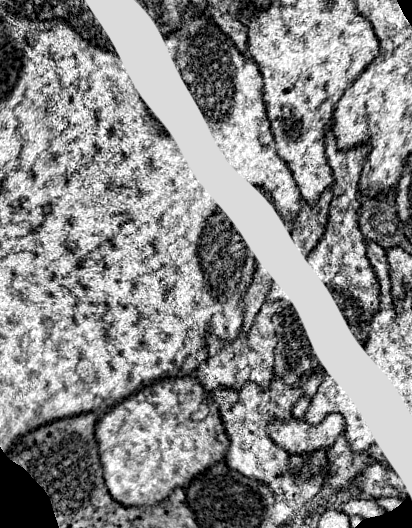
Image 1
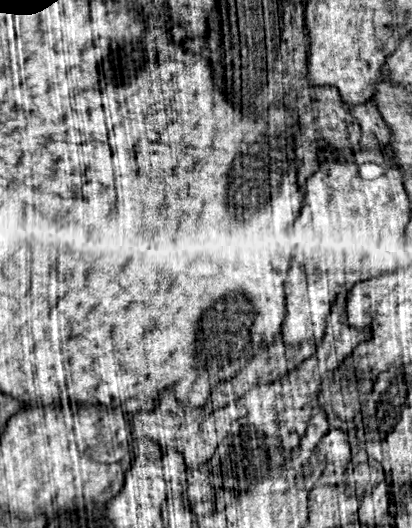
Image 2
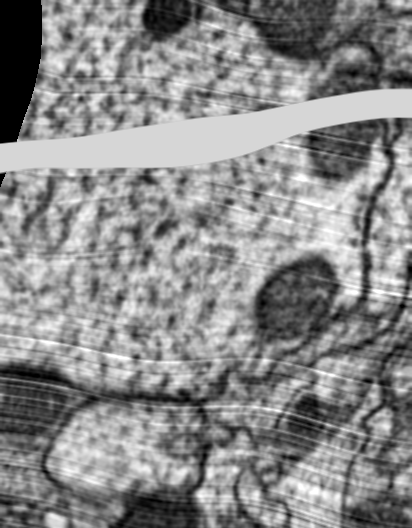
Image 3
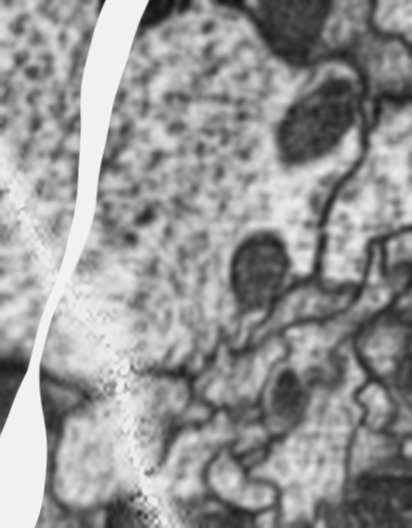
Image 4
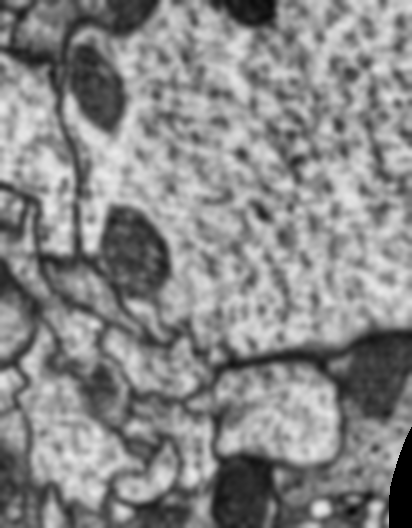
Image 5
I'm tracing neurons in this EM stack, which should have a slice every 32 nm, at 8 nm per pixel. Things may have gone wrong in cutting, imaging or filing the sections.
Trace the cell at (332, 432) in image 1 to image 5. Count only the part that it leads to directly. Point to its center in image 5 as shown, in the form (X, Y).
(162, 473)

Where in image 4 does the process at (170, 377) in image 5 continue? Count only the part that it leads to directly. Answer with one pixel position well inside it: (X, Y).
(229, 380)

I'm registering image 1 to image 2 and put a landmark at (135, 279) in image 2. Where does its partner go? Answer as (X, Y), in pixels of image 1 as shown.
(121, 262)

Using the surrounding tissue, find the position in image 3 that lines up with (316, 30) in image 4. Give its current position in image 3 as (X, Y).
(324, 15)

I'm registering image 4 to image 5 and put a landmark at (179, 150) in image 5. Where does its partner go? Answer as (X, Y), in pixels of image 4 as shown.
(214, 164)

